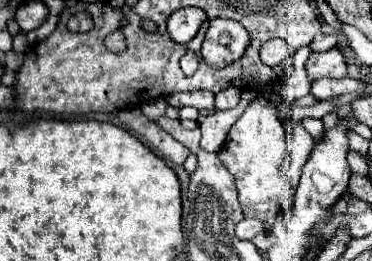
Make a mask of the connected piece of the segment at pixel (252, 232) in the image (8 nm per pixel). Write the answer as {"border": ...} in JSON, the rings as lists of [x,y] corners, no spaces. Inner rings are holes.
{"border":[[[243,219],[235,227],[235,235],[239,239],[247,239],[247,241],[251,241],[261,231],[263,231],[263,221],[259,221],[259,219]]]}

